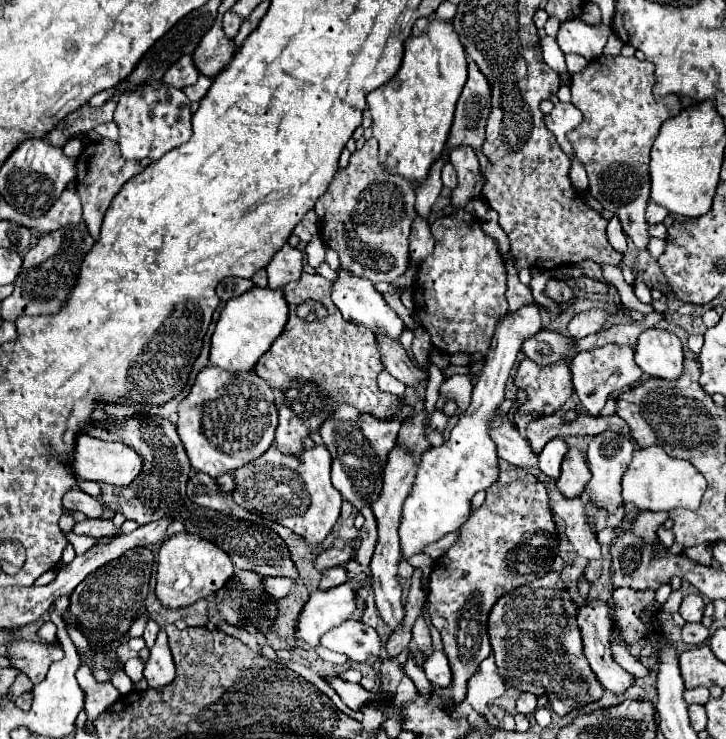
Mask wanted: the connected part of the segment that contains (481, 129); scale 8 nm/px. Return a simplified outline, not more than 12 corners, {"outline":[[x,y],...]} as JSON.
{"outline":[[469,61],[469,79],[457,101],[447,151],[481,151],[491,89]]}

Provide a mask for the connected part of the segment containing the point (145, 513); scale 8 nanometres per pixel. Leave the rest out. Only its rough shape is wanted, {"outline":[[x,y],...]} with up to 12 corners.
{"outline":[[167,419],[111,423],[143,457],[101,501],[139,525],[171,517],[237,569],[297,579],[265,525],[185,497],[187,453]]}

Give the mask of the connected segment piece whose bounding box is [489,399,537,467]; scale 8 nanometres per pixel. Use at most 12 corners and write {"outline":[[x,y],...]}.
{"outline":[[511,399],[493,417],[499,459],[537,467],[537,455],[509,419]]}

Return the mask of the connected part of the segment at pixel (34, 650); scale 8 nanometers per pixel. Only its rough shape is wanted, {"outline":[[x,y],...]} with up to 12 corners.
{"outline":[[33,641],[9,645],[11,663],[33,683],[63,658],[59,645]]}

